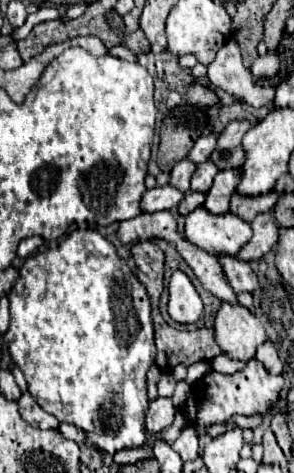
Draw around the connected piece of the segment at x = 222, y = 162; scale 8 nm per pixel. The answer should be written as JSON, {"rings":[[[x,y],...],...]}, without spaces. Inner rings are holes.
{"rings":[[[233,120],[227,124],[227,128],[221,132],[217,140],[217,148],[211,154],[211,160],[221,168],[239,168],[243,166],[247,152],[241,146],[243,134],[251,128],[253,124],[249,120]]]}

